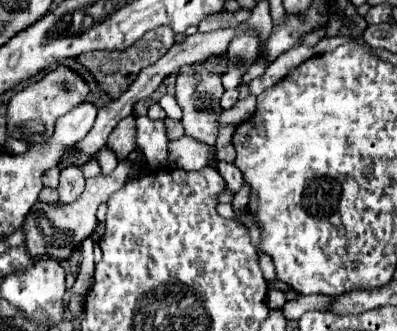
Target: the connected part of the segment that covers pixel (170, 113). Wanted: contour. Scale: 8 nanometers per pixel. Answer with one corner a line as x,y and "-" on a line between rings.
166,94
166,96
160,100
160,106
164,108
164,112
166,112
168,118
172,118
172,120
180,120
180,118
182,118
182,110
180,110
180,106
178,106
178,102
176,102
174,96
168,96
168,94

